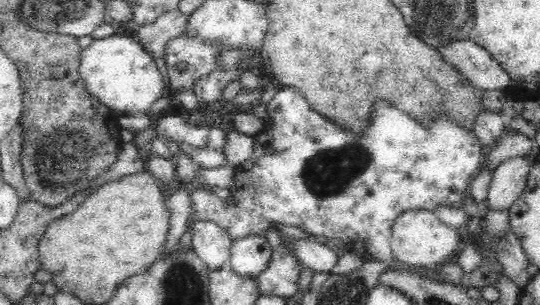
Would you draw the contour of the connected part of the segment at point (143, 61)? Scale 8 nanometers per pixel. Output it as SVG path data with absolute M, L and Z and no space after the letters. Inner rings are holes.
M113 35L94 40L82 50L79 75L84 80L88 92L95 96L112 113L129 117L147 114L151 105L165 97L165 72L160 61L149 54L141 42L127 35Z

